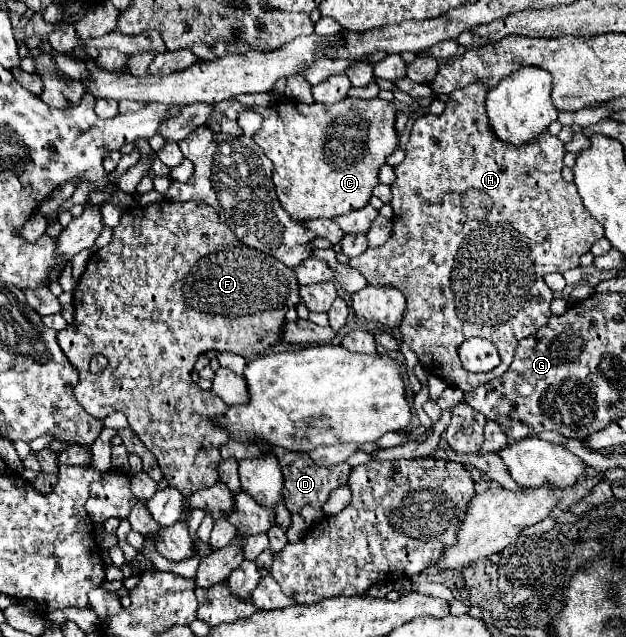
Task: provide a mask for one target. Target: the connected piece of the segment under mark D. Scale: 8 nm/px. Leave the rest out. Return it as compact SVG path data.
M275 447L271 451L279 459L279 465L281 465L284 479L283 497L285 497L285 505L289 511L301 511L305 505L321 509L323 503L327 503L329 493L333 489L345 485L345 481L349 479L349 473L351 473L349 463L341 463L341 465L333 465L333 467L321 467L321 465L313 463L313 459L307 453L293 453L293 451L275 449Z

